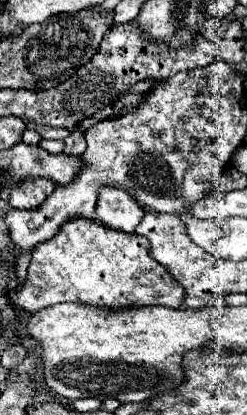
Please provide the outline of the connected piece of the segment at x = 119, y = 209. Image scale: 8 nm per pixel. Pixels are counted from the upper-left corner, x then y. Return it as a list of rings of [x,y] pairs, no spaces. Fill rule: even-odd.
[[[101,187],[95,213],[97,221],[125,233],[133,233],[145,215],[133,197],[117,187]]]

